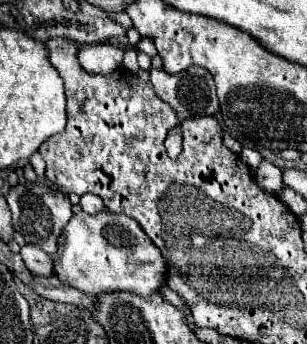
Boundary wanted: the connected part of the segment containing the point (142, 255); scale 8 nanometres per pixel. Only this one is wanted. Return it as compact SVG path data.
M109 210L95 216L85 212L75 214L63 229L53 262L55 274L63 282L89 294L131 292L137 296L151 296L167 284L167 264L159 248L155 248L133 218Z

